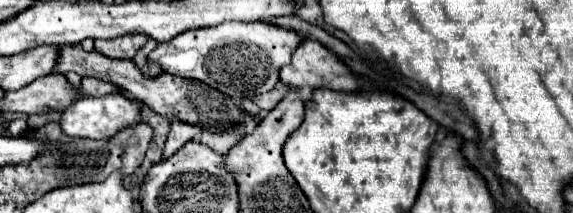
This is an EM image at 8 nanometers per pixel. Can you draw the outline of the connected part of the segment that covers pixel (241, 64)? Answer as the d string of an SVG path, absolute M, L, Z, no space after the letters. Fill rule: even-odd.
M223 22L219 26L187 30L171 42L159 44L149 62L181 78L193 78L221 90L221 94L241 100L265 94L279 82L281 66L291 62L293 50L305 36L271 22Z

